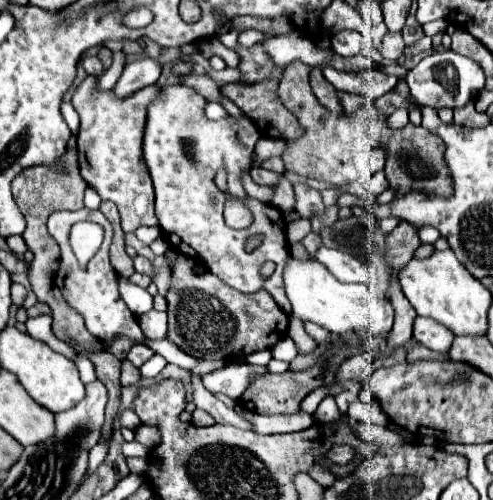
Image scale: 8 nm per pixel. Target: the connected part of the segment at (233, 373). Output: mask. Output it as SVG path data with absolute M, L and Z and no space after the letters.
M232 362L226 368L220 368L216 372L210 372L202 378L202 384L212 394L226 394L232 400L238 400L244 390L250 386L254 376L268 374L266 366L252 366L248 362Z

